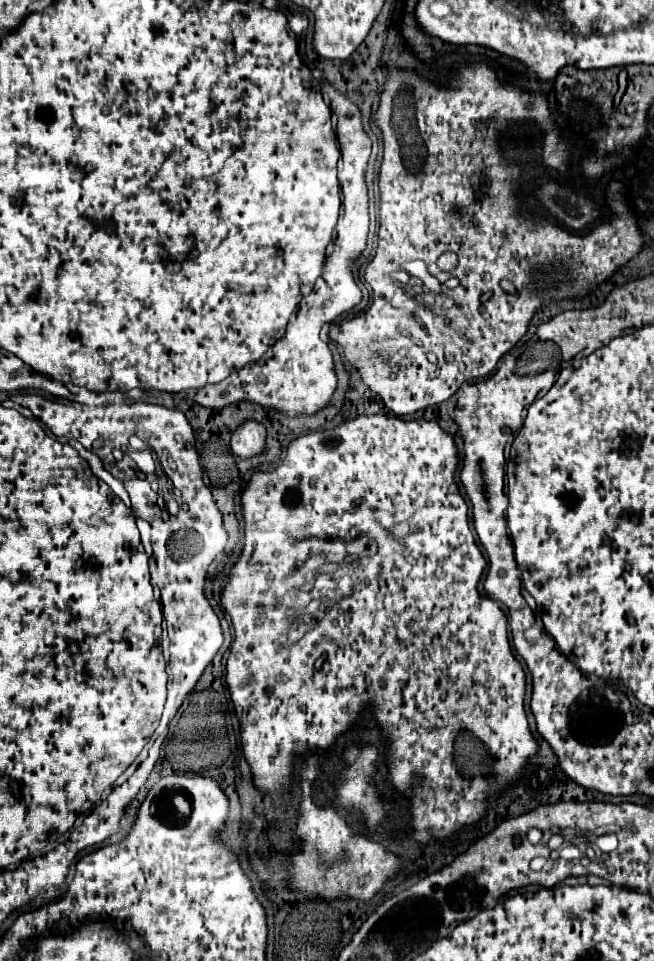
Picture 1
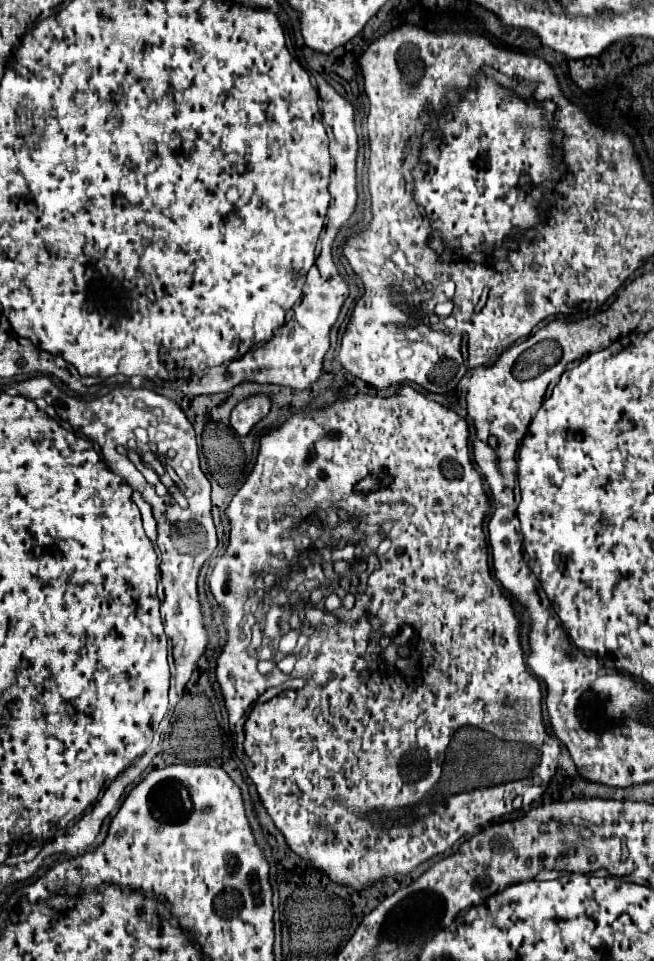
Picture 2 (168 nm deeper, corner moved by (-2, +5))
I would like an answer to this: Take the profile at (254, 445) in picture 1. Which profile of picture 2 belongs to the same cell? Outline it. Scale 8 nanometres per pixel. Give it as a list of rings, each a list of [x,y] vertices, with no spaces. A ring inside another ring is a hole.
[[[250,396],[242,400],[230,416],[230,424],[238,436],[246,436],[270,410],[270,400],[266,396]]]

